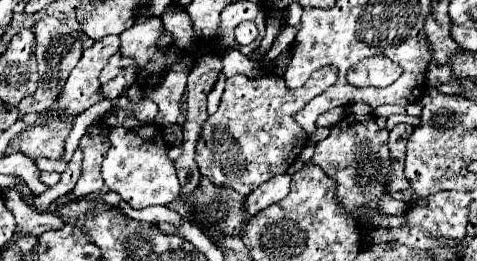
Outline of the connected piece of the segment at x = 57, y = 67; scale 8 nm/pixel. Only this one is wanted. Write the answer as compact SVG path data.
M43 16L37 24L35 24L35 38L37 38L37 50L35 50L35 58L39 64L39 86L37 92L33 94L33 98L23 98L19 108L19 120L25 114L31 112L41 112L43 108L53 106L53 102L57 100L57 96L61 94L69 72L75 68L75 64L79 62L81 54L83 54L83 42L79 38L79 32L71 30L67 24L59 22L55 16Z

